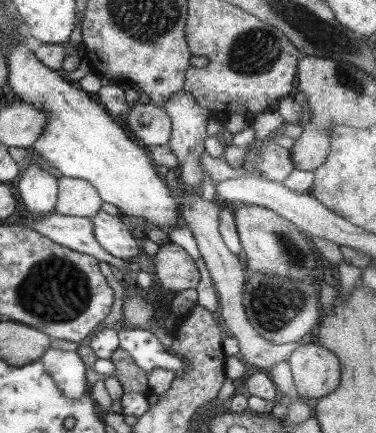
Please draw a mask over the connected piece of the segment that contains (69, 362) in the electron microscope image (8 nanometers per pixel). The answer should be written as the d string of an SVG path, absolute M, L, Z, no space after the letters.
M49 347L38 361L67 400L79 398L85 394L85 365L77 352Z

